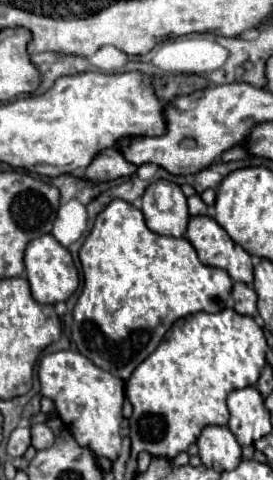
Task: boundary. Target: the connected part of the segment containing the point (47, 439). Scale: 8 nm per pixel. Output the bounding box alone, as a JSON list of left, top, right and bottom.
[31,423,55,449]

